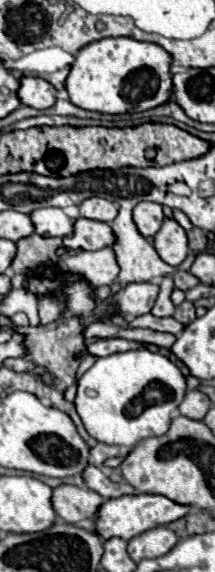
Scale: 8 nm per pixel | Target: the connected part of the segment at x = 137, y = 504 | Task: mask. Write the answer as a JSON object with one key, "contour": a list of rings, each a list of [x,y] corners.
{"contour":[[[150,494],[122,496],[122,498],[108,500],[98,508],[94,532],[102,540],[108,540],[108,538],[114,538],[114,536],[124,538],[124,540],[132,540],[134,536],[138,536],[146,530],[152,530],[152,528],[158,528],[158,526],[164,526],[168,522],[174,522],[174,520],[182,518],[186,512],[188,512],[188,506],[180,506],[180,504],[176,504],[176,502],[172,502],[164,496],[150,496]]]}

